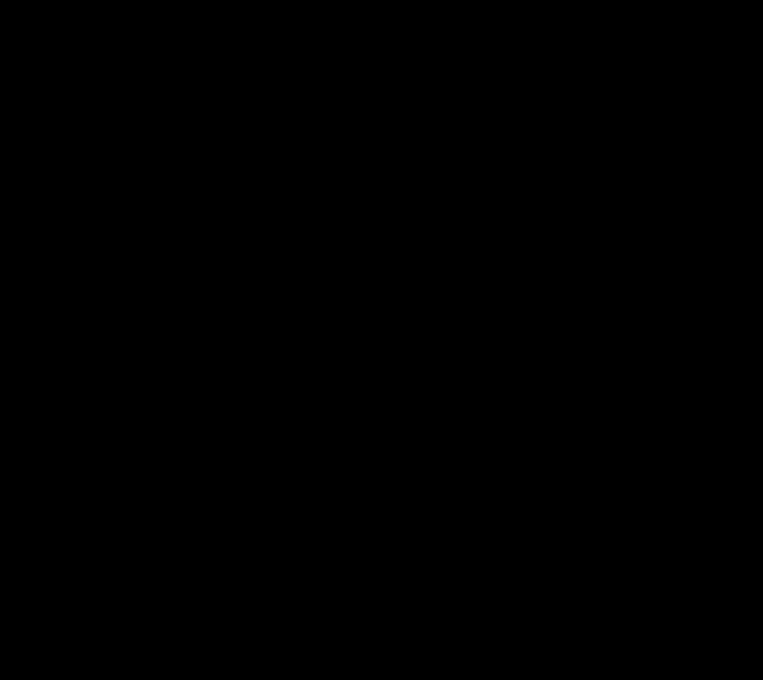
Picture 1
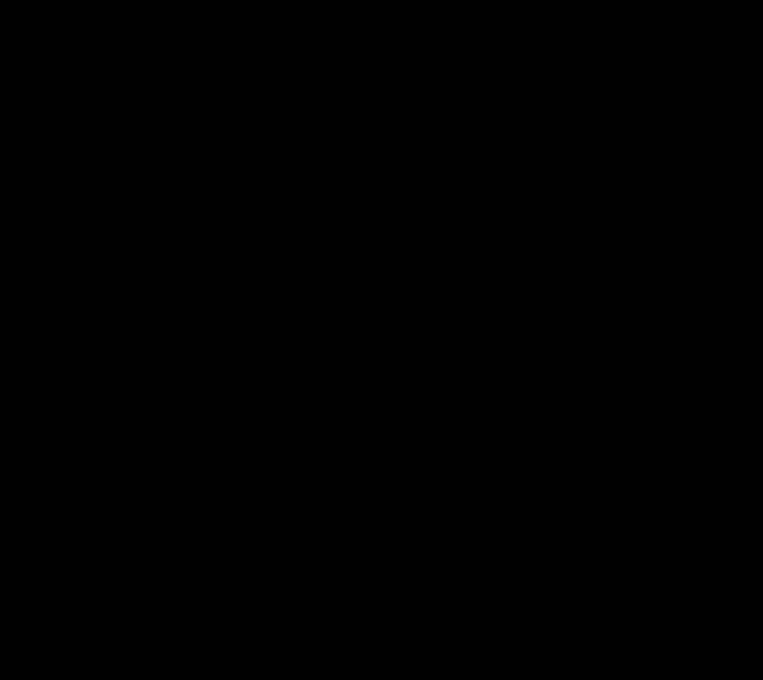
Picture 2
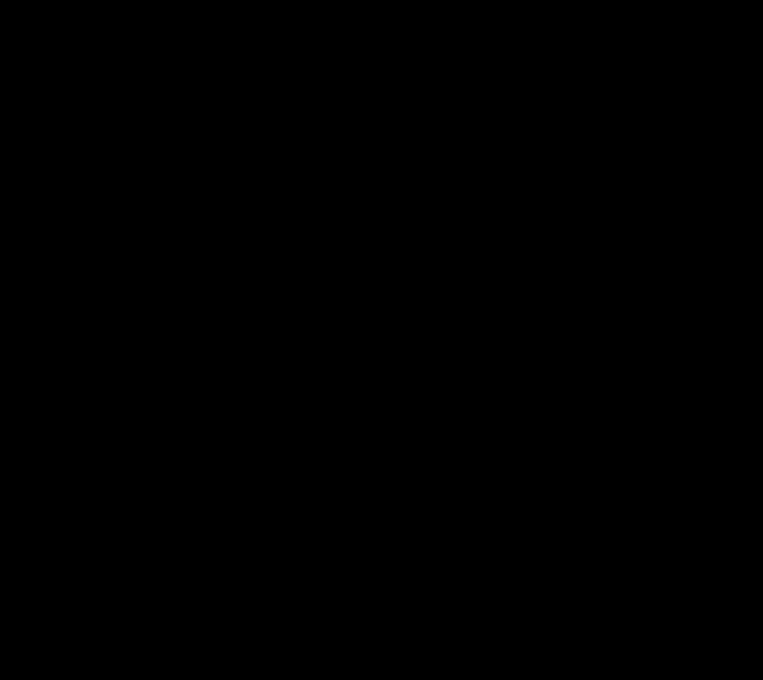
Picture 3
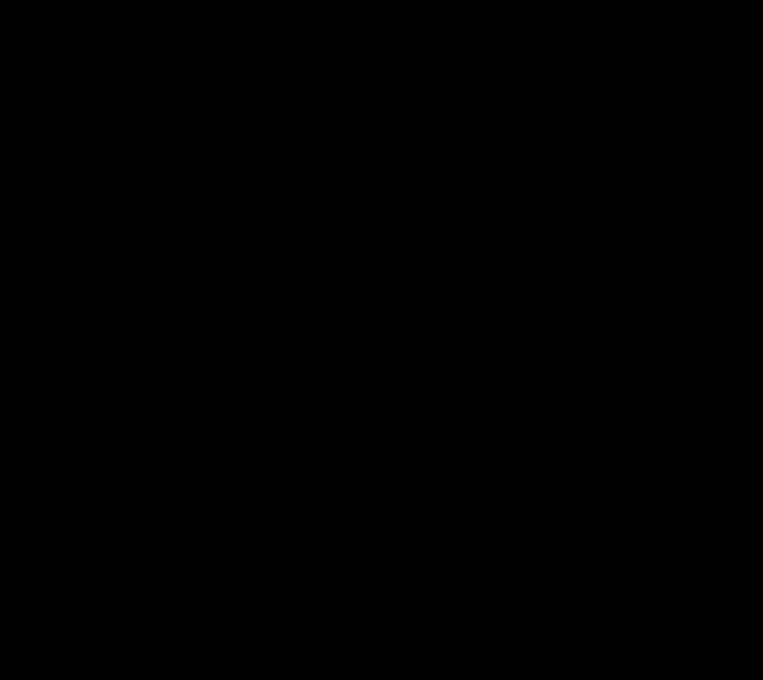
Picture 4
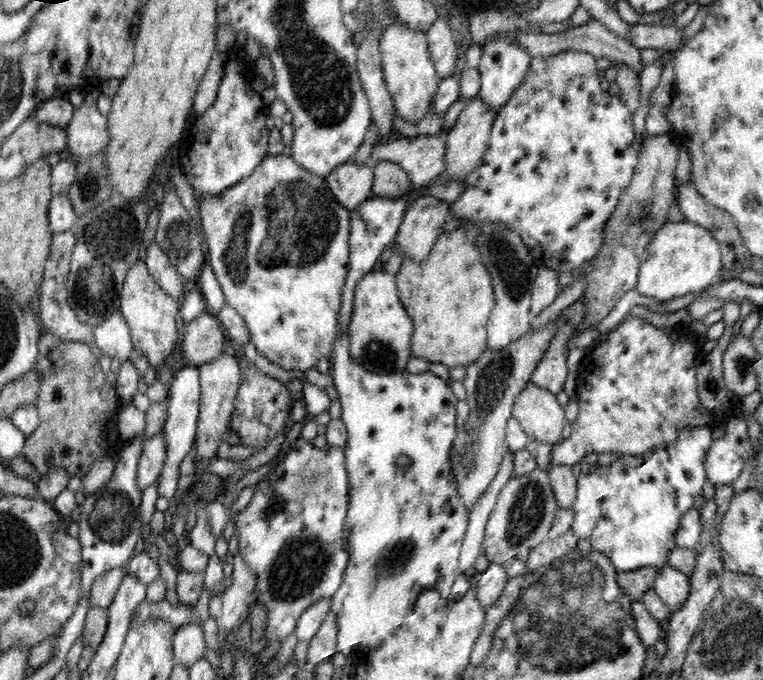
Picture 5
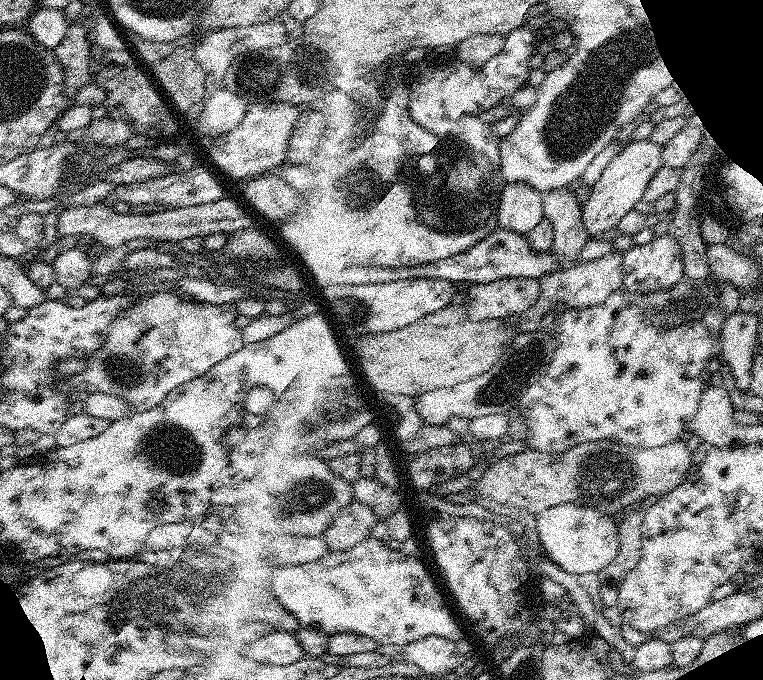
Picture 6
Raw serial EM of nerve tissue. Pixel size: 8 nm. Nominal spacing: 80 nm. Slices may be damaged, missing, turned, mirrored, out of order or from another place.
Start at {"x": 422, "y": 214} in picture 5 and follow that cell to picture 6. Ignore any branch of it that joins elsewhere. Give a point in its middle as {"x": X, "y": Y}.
{"x": 503, "y": 299}

